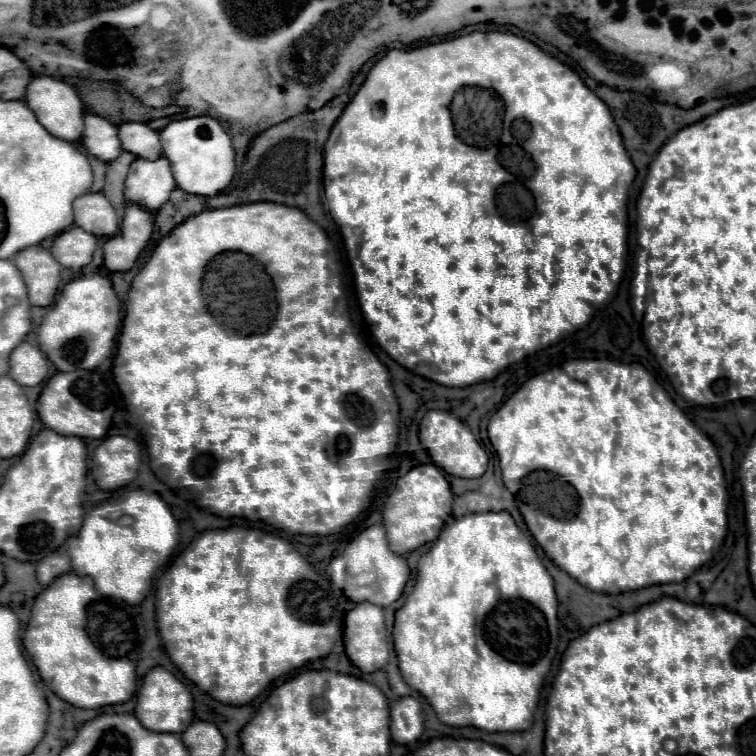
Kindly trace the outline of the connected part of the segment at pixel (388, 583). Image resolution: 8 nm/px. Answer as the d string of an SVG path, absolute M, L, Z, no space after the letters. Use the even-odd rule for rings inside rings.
M373 524L369 528L365 528L359 536L355 536L343 550L343 558L347 562L345 594L351 600L355 600L355 602L371 600L371 604L379 604L385 608L403 594L403 588L409 580L409 566L403 556L389 550L383 524Z

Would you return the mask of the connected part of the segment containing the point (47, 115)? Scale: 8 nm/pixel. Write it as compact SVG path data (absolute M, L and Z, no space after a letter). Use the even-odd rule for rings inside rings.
M35 76L27 86L25 102L35 112L37 120L53 136L59 136L61 140L67 142L77 142L83 136L83 104L71 84L63 80L55 80L51 76Z

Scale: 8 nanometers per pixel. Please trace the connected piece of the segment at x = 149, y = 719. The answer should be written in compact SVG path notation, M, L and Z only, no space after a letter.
M153 666L141 680L141 688L137 692L135 716L145 728L153 732L177 732L181 734L187 724L193 722L193 696L185 688L181 680L177 680L169 670L163 666Z

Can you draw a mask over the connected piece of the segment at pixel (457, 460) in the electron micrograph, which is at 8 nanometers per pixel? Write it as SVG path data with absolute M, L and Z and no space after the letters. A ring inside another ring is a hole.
M429 410L423 416L421 424L419 424L419 438L421 438L423 448L433 458L435 466L443 468L451 476L479 478L487 470L487 454L485 454L485 450L477 444L475 436L467 428L467 424L463 420L459 420L457 416L453 416L451 412Z

